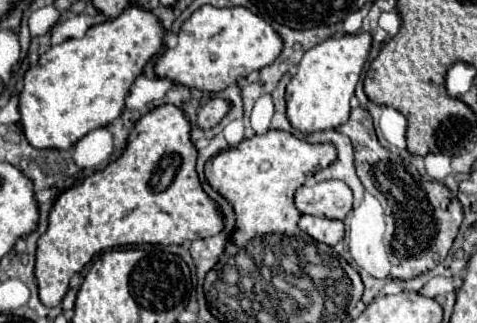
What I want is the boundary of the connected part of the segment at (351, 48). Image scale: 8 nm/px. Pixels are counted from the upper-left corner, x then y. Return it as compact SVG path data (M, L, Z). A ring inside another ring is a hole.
M354 33L342 35L340 39L326 39L324 43L318 43L316 47L304 53L302 61L298 63L298 73L286 87L288 121L292 123L292 127L300 129L302 133L312 133L336 129L348 121L350 99L354 97L356 83L362 75L364 63L368 61L370 47L372 35Z

